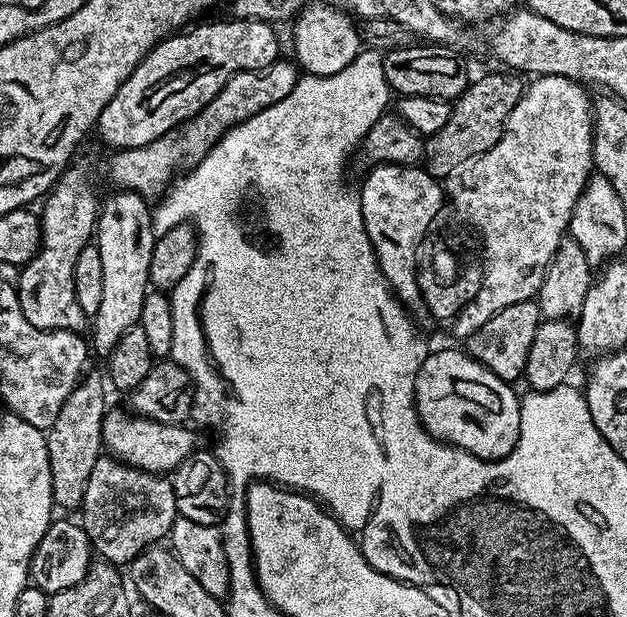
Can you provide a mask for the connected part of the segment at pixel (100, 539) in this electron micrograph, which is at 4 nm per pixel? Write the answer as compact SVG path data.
M101 454L94 462L80 509L80 523L93 551L103 561L115 566L129 565L148 546L167 539L177 517L177 497L171 479L165 475L128 466L109 454Z

